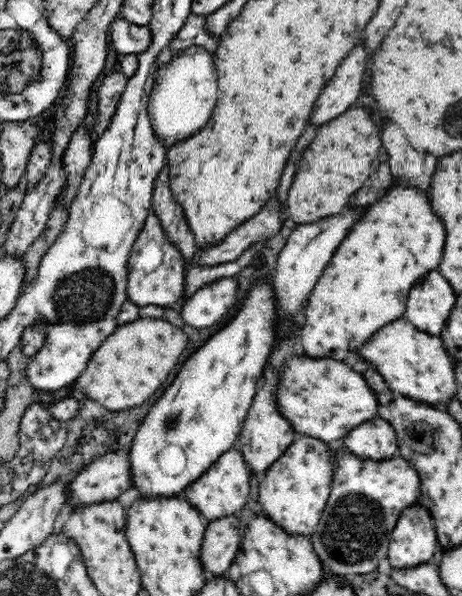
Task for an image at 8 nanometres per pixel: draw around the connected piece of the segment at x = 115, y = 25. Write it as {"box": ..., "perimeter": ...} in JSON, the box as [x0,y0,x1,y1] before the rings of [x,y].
{"box":[108,16,152,55],"perimeter":[[[121,16],[112,20],[108,33],[111,35],[112,46],[124,55],[145,52],[152,41],[148,25],[137,26]]]}

